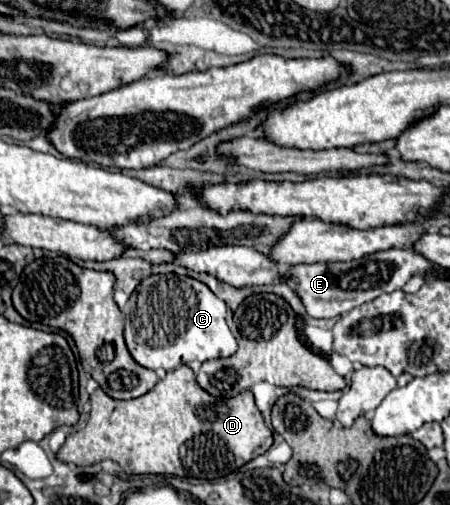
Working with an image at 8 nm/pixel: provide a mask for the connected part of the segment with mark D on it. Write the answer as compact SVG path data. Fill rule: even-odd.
M188 366L168 372L150 392L132 400L114 400L96 388L90 396L90 404L88 424L66 438L64 446L56 452L58 460L90 466L110 458L118 462L126 474L174 474L182 478L216 480L238 470L272 446L272 432L264 424L250 390L244 390L234 398L216 398L198 386L196 376Z

